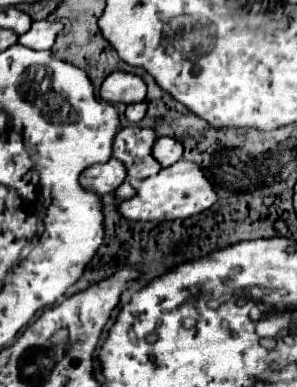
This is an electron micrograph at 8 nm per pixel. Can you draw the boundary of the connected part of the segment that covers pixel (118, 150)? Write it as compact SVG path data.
M125 126L115 134L113 142L113 158L121 160L123 166L127 168L127 178L125 182L113 192L117 200L127 200L135 194L131 188L131 178L135 180L145 180L161 170L159 162L151 156L151 148L155 144L155 132L149 128L139 128L139 126Z

